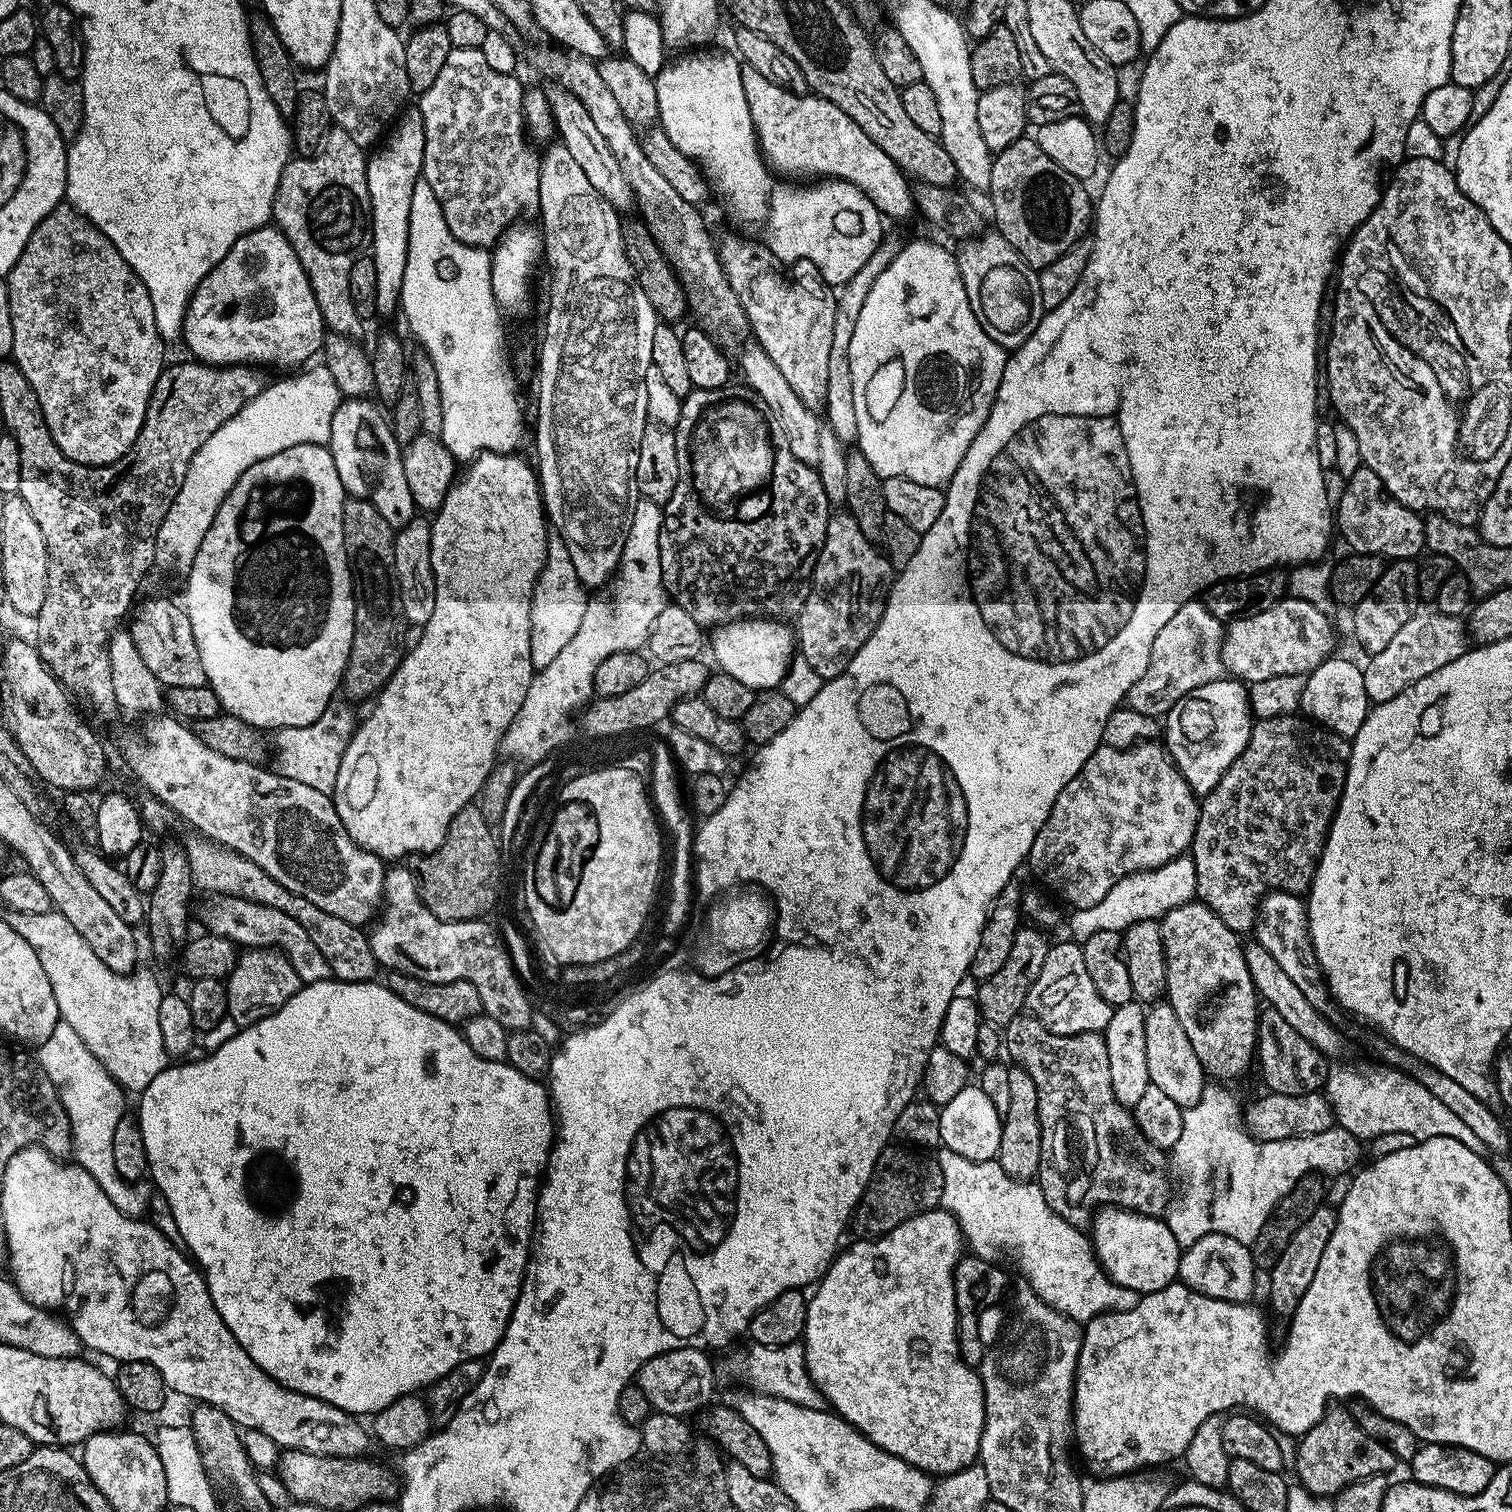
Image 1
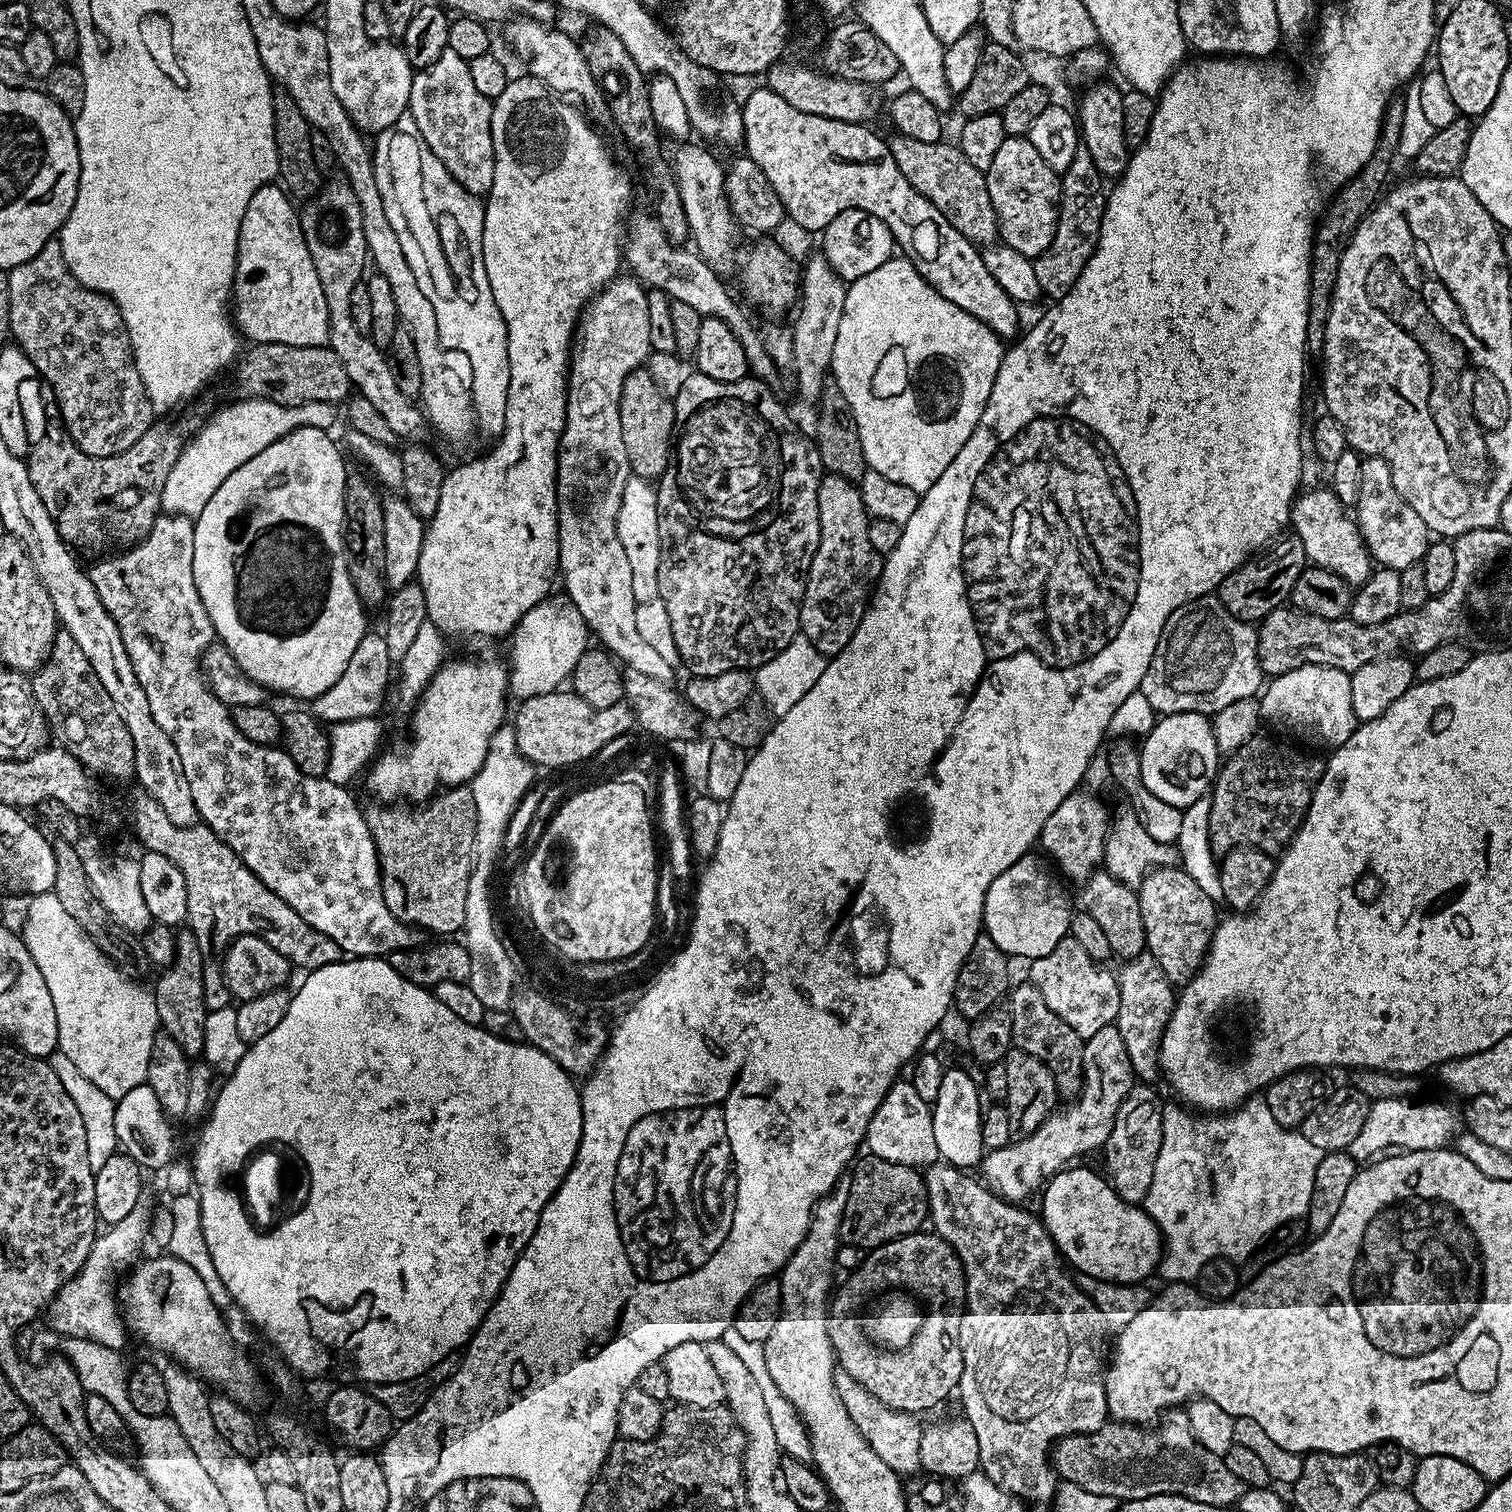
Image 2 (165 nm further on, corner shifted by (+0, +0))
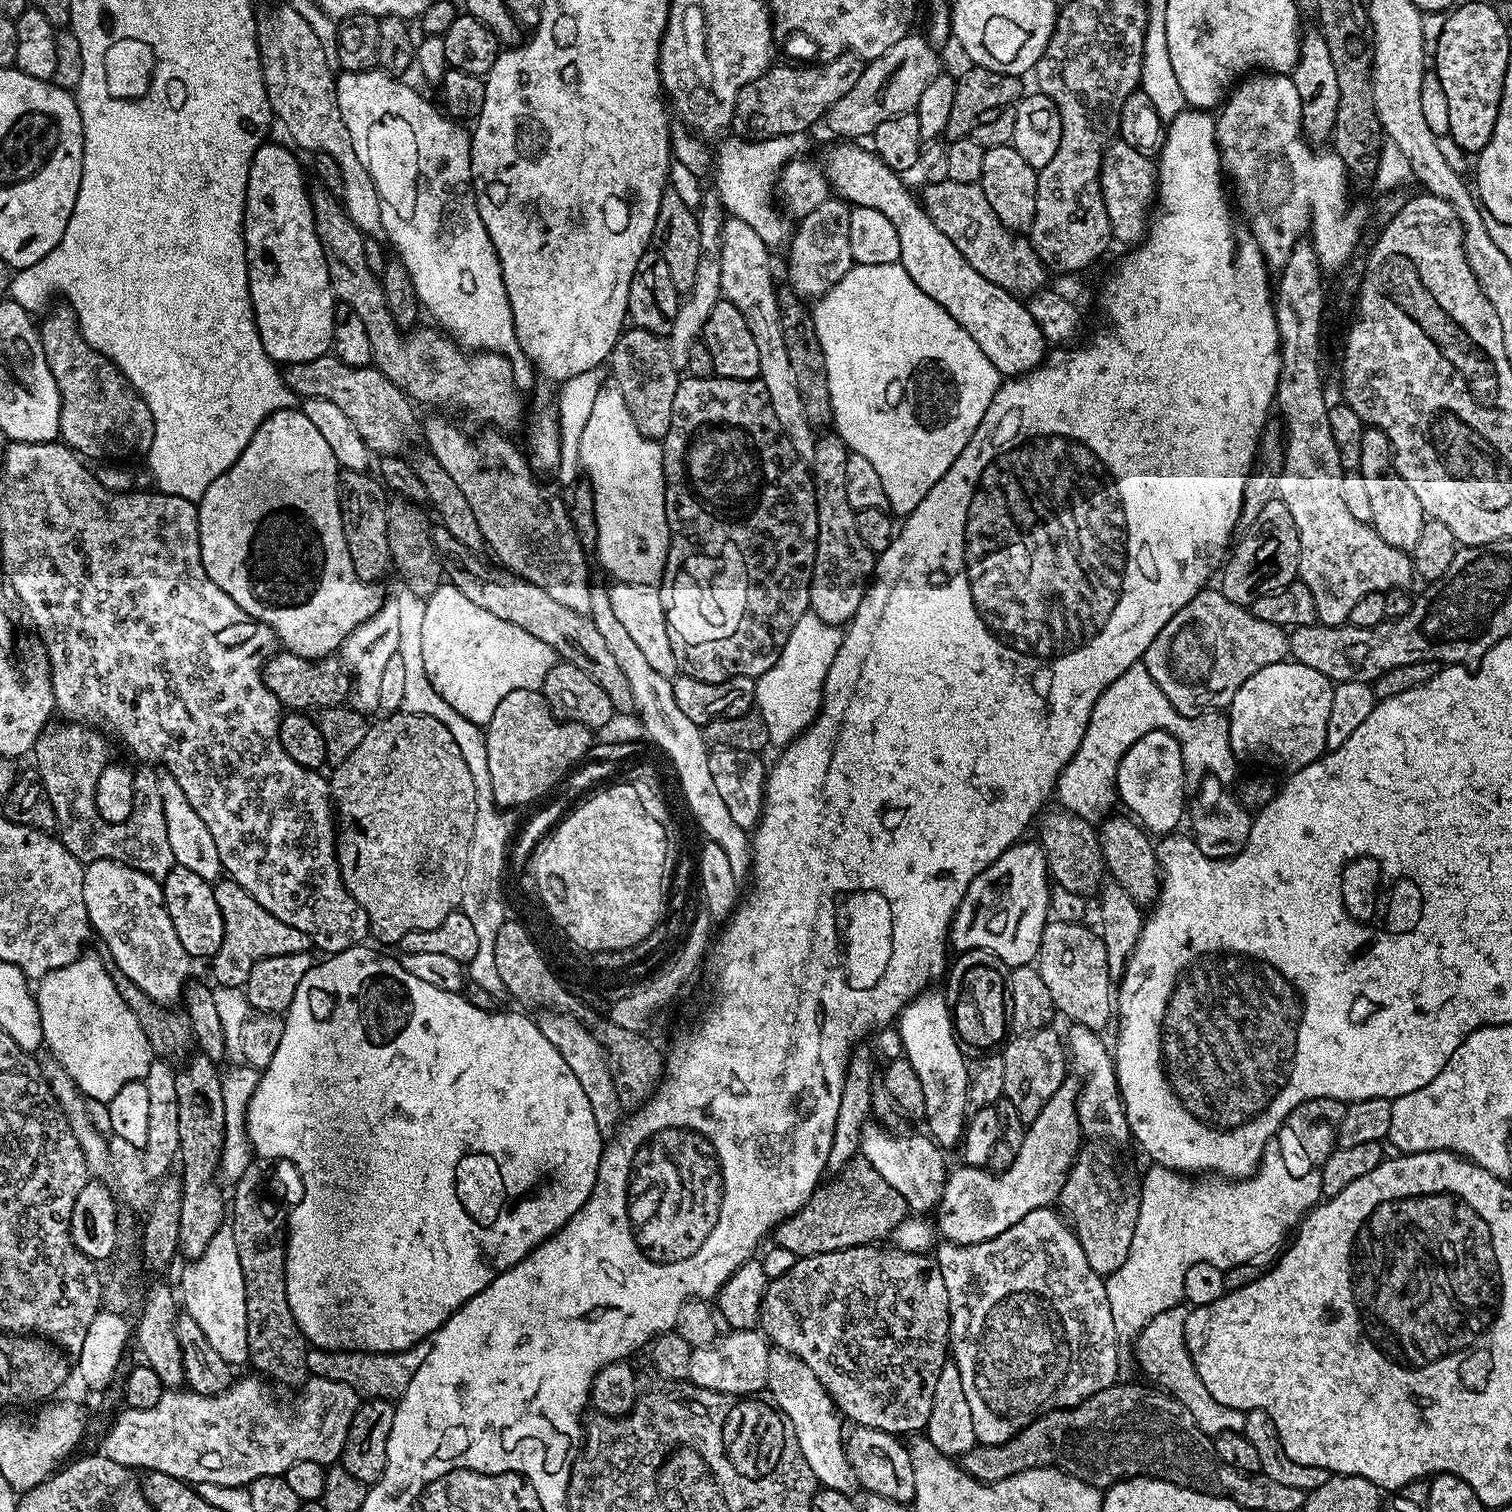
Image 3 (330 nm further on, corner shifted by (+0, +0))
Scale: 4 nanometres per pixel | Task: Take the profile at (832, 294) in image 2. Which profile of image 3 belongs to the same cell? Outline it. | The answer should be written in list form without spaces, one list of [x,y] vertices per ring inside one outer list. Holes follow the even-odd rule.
[[[830,198],[822,206],[799,217],[790,236],[788,248],[788,280],[793,292],[801,298],[819,298],[833,288],[853,266],[850,254],[850,214],[848,201]]]

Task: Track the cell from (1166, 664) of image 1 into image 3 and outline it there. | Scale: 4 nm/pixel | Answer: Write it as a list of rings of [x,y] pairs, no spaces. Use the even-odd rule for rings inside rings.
[[[1218,590],[1199,592],[1186,606],[1182,606],[1169,620],[1162,630],[1150,642],[1142,663],[1150,670],[1150,678],[1158,682],[1158,690],[1166,694],[1170,706],[1183,716],[1202,716],[1213,710],[1227,709],[1234,694],[1258,670],[1271,664],[1281,663],[1288,656],[1289,633],[1277,624],[1262,622],[1262,618],[1254,618],[1254,614],[1245,605],[1230,602]]]

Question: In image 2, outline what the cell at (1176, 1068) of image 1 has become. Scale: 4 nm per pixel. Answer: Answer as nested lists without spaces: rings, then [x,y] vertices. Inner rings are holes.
[[[1147,950],[1132,960],[1123,961],[1122,967],[1124,969],[1118,972],[1120,989],[1115,1026],[1122,1034],[1122,1042],[1126,1042],[1126,1054],[1130,1054],[1133,1069],[1139,1075],[1140,1072],[1144,1076],[1157,1075],[1160,1039],[1168,1024],[1168,1016],[1172,1013],[1174,988],[1162,966],[1158,966],[1156,959]]]

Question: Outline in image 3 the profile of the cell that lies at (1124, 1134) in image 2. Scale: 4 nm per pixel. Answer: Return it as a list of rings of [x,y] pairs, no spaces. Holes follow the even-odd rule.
[[[1085,1143],[1076,1154],[1058,1201],[1063,1215],[1070,1218],[1070,1227],[1082,1246],[1082,1254],[1086,1254],[1086,1262],[1090,1262],[1090,1270],[1105,1278],[1113,1276],[1126,1262],[1126,1254],[1130,1254],[1140,1205],[1137,1185],[1124,1177],[1112,1152],[1115,1151],[1103,1143]]]

